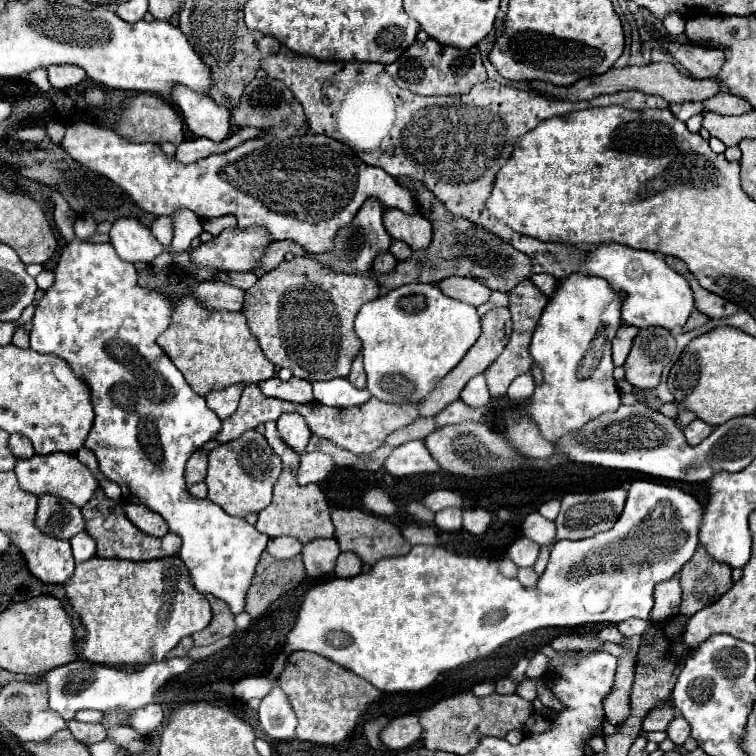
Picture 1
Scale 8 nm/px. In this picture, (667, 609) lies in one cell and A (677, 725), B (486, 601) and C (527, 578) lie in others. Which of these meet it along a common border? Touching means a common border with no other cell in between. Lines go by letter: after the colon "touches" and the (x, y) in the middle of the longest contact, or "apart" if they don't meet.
A: apart
B: touches (653, 589)
C: apart

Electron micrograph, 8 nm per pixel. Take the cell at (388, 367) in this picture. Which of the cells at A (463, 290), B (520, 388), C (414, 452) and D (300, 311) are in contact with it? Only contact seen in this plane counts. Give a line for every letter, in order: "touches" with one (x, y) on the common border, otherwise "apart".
A: touches (455, 298)
B: apart
C: apart
D: touches (354, 322)

